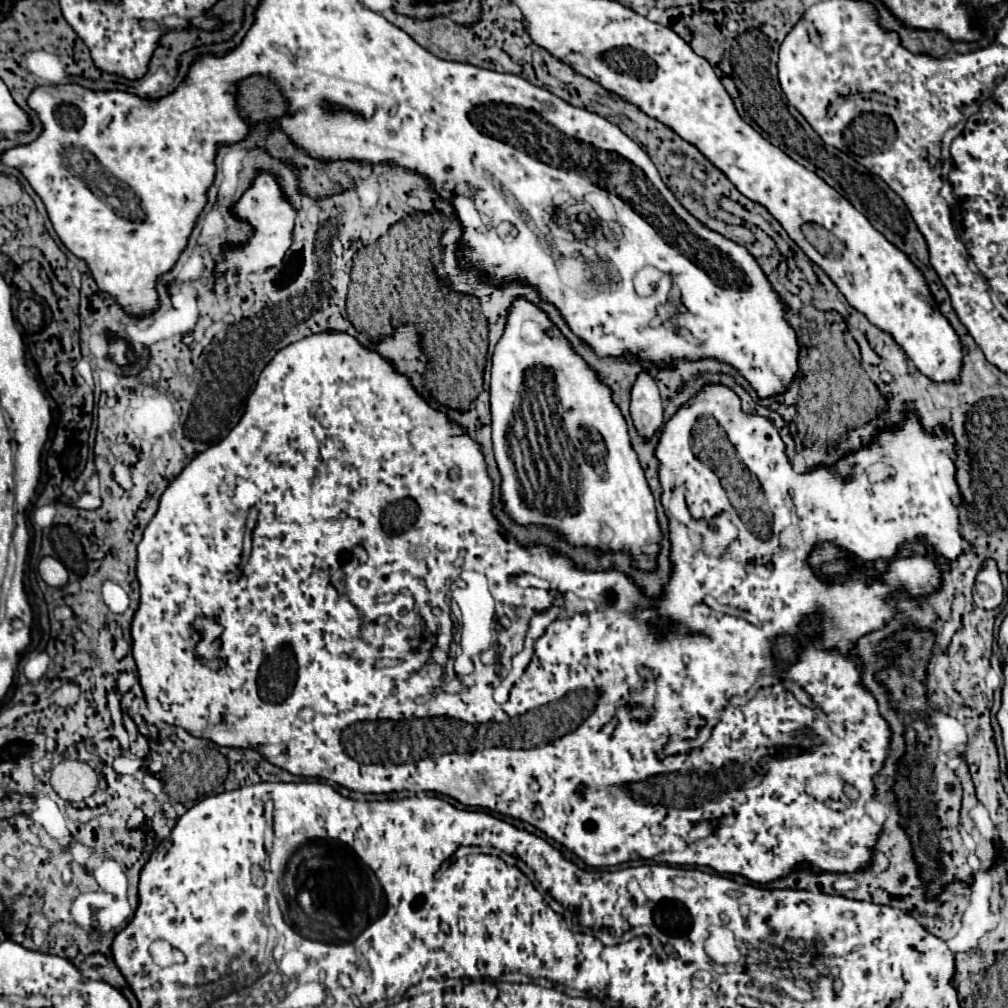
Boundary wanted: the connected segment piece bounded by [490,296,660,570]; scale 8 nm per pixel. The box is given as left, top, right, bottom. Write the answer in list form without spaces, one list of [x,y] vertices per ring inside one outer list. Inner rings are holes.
[[[518,296],[510,304],[504,334],[494,348],[490,406],[494,456],[502,474],[502,500],[506,512],[518,524],[544,524],[564,534],[572,544],[590,544],[600,550],[626,550],[632,554],[636,568],[656,568],[654,556],[660,550],[660,528],[654,498],[630,444],[628,424],[612,398],[612,388],[602,382],[598,372],[572,348],[548,314],[524,296]],[[540,390],[544,390],[544,402],[538,398]]]

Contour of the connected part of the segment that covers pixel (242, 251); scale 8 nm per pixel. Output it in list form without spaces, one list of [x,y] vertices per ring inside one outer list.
[[[258,170],[254,176],[252,186],[240,196],[240,200],[232,206],[232,214],[252,226],[250,238],[238,244],[224,244],[222,246],[222,258],[214,262],[214,292],[216,294],[228,294],[232,284],[232,276],[240,274],[256,274],[264,272],[268,268],[276,268],[282,264],[284,254],[292,246],[292,232],[294,232],[294,220],[298,216],[294,204],[282,194],[282,186],[278,178],[266,170]]]

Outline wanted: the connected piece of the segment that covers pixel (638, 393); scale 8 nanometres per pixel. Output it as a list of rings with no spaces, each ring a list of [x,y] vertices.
[[[642,370],[632,386],[632,402],[630,414],[636,430],[642,436],[656,434],[662,426],[662,400],[658,392],[658,384],[648,370]]]

